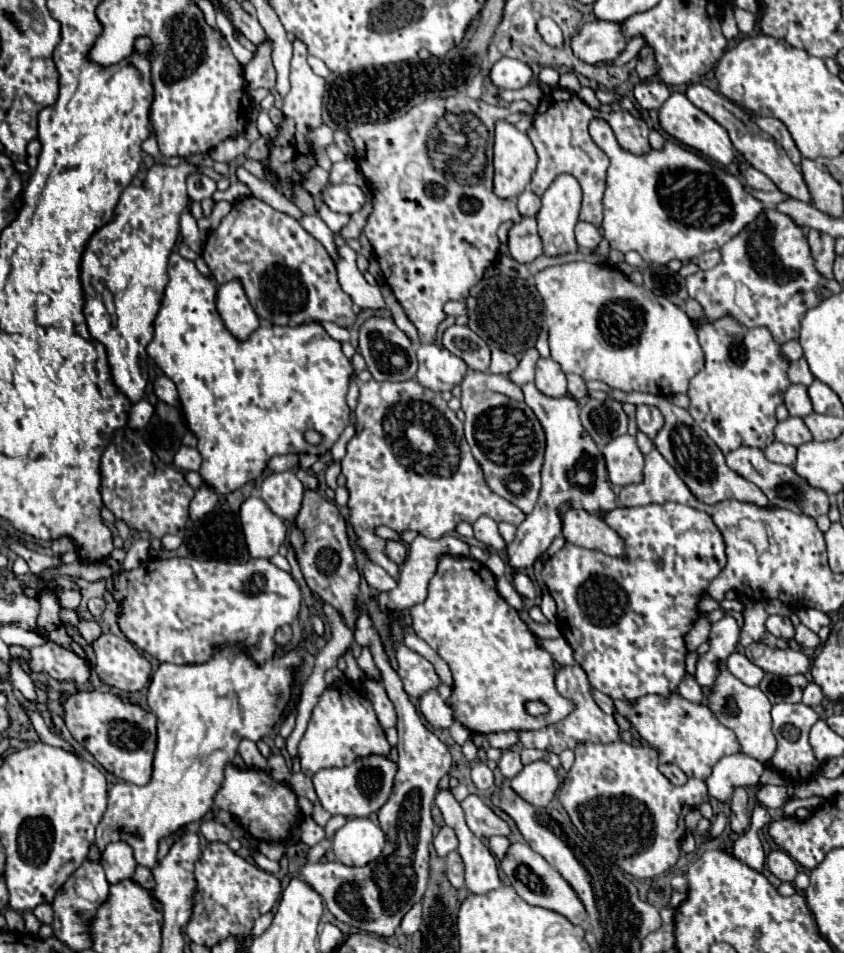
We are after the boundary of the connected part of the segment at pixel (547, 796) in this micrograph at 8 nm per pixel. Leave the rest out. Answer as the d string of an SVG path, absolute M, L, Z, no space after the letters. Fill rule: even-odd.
M539 760L539 762L527 764L511 780L511 788L531 806L543 808L553 800L559 788L559 778L557 778L557 772L545 760Z

